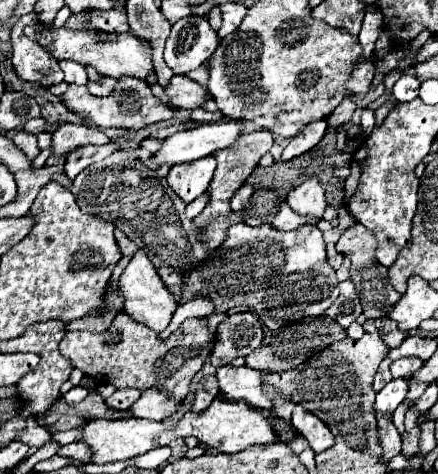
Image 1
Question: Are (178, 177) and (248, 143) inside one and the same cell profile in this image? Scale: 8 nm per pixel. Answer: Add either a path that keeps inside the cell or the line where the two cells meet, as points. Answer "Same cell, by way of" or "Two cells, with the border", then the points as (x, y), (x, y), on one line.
Two cells, with the border (207, 191), (209, 189), (210, 183), (212, 182), (214, 171), (217, 167), (217, 161), (214, 157), (214, 154)

